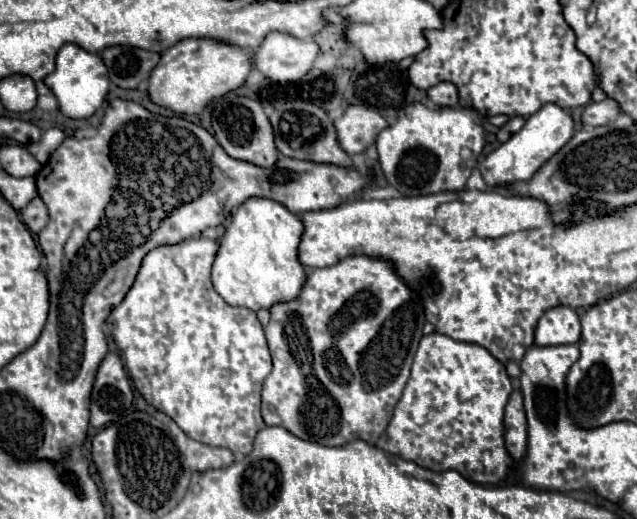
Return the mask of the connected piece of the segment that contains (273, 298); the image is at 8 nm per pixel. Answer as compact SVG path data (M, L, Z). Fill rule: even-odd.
M268 198L246 200L242 206L234 208L232 222L220 240L220 250L212 266L212 284L216 292L230 306L242 306L254 312L262 308L270 310L274 302L290 302L290 298L296 298L300 294L302 282L306 282L306 268L302 266L302 262L298 262L300 238L302 238L302 220L290 210L286 210L280 202L268 200Z

